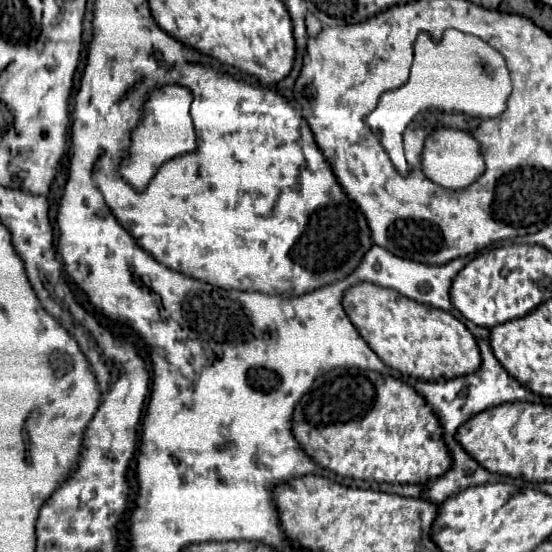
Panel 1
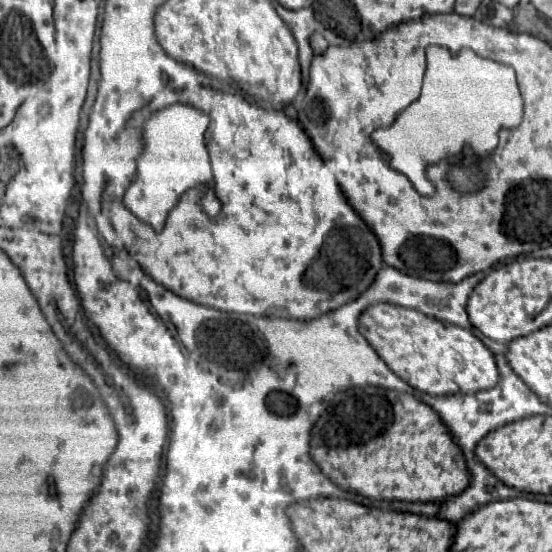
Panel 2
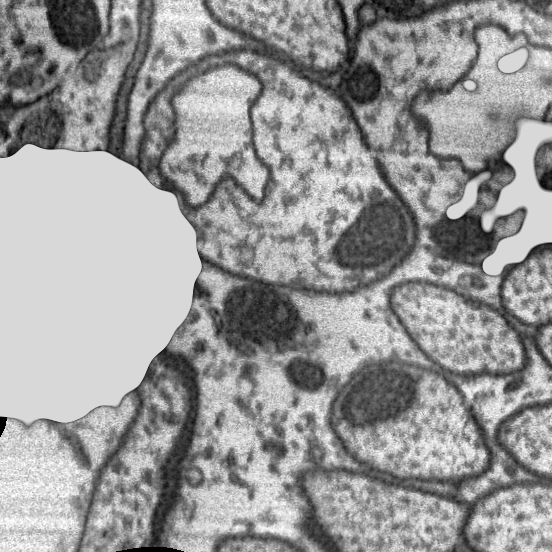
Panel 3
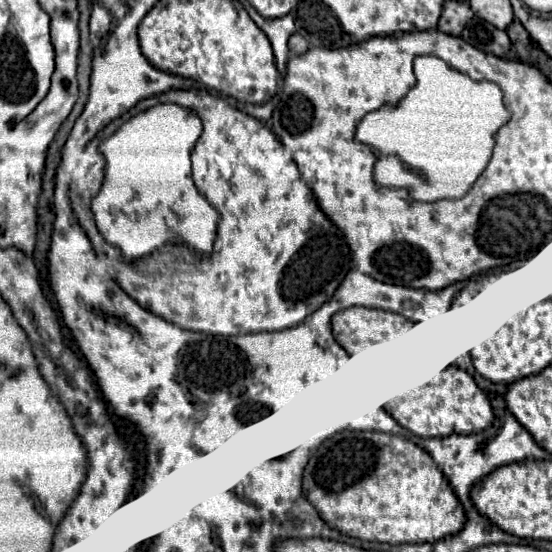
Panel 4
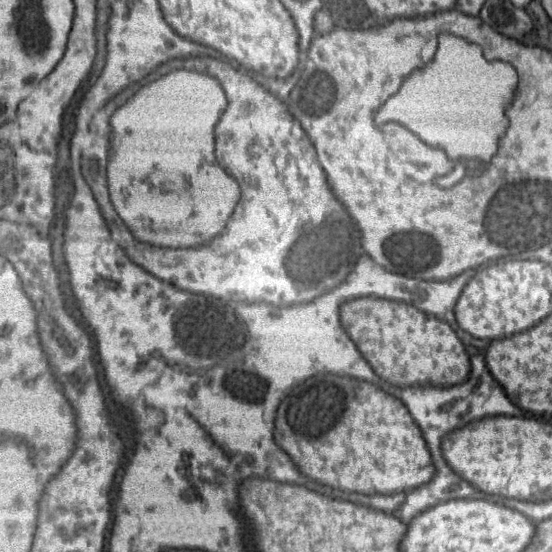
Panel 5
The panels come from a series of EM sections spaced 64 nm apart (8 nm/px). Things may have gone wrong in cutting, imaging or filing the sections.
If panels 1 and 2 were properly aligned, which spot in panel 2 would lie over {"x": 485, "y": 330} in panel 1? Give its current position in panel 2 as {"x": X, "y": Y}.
{"x": 507, "y": 345}

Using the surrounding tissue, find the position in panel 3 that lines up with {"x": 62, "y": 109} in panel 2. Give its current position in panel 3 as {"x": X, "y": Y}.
{"x": 110, "y": 71}

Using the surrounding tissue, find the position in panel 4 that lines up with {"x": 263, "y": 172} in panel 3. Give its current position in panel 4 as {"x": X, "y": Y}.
{"x": 206, "y": 214}

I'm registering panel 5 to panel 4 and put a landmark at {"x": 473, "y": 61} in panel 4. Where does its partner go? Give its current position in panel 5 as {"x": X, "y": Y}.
{"x": 491, "y": 40}

